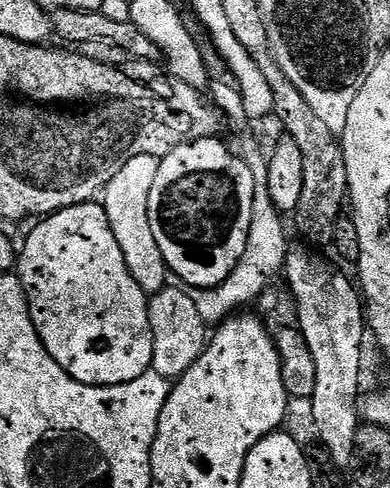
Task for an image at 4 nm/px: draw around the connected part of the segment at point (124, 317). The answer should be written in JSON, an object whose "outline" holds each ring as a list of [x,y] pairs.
{"outline":[[[89,202],[78,206],[70,206],[66,210],[55,212],[52,216],[41,219],[37,223],[36,229],[22,240],[22,247],[18,252],[18,279],[20,285],[24,287],[24,293],[28,299],[28,309],[32,315],[36,332],[40,335],[40,341],[44,344],[44,349],[52,355],[54,362],[58,362],[58,366],[62,366],[62,370],[66,370],[66,374],[70,374],[78,382],[101,386],[129,384],[152,368],[155,338],[152,335],[150,314],[148,313],[149,297],[140,289],[138,282],[134,282],[134,278],[126,266],[122,246],[118,244],[118,238],[115,237],[115,230],[112,228],[112,223],[108,219],[103,203]]]}

